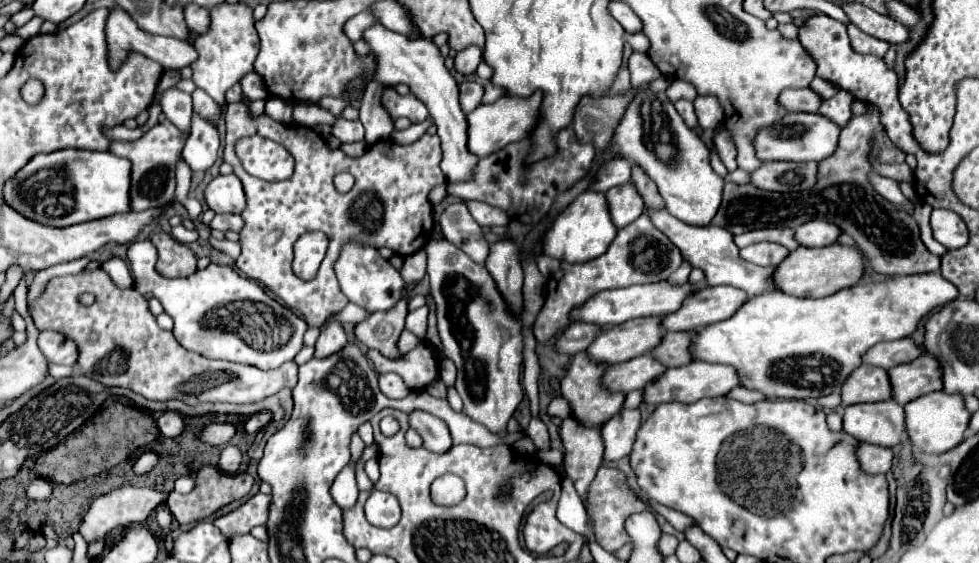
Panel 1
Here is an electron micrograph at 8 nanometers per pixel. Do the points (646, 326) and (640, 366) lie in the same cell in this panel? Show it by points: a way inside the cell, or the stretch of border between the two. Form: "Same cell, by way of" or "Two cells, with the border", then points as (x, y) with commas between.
Two cells, with the border (608, 366), (624, 363), (625, 361), (630, 361), (635, 357), (639, 357), (639, 355), (646, 355), (651, 353)

